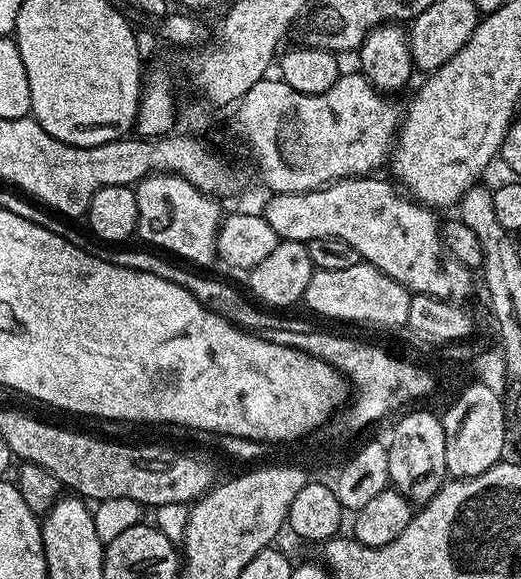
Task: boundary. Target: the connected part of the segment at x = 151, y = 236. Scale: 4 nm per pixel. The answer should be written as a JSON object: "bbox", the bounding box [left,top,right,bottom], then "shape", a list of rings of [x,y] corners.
{"bbox":[134,173,225,269],"shape":[[[166,173],[148,175],[134,184],[134,188],[139,222],[137,235],[147,242],[144,244],[168,256],[178,257],[180,260],[188,259],[183,260],[188,264],[200,263],[203,266],[200,268],[203,269],[210,268],[207,266],[213,261],[216,262],[219,227],[225,218],[225,211],[219,208],[220,200],[216,196],[206,195],[180,175]]]}

